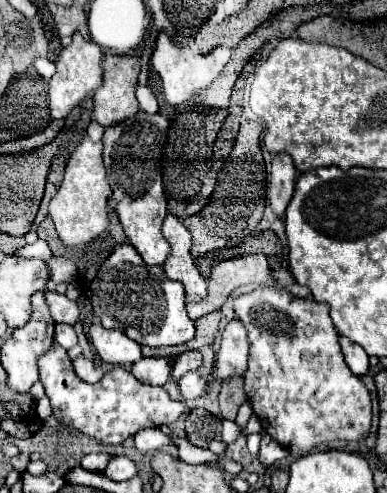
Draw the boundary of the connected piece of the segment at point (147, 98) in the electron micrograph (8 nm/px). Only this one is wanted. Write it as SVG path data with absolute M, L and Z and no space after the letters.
M138 87L136 97L138 97L138 103L140 103L142 111L146 111L146 113L156 113L158 111L156 97L152 95L152 91L148 87Z

